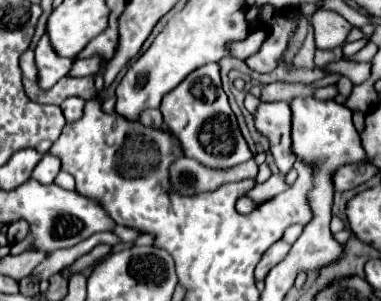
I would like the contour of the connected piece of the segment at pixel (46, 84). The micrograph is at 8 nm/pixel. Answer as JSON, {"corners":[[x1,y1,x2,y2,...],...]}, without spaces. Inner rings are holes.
{"corners":[[48,34,38,42,34,52,36,52,38,70,40,70,38,82,40,82,40,88,44,90,54,86,72,68,72,58,60,58,56,50,52,50,52,44,48,42]]}

